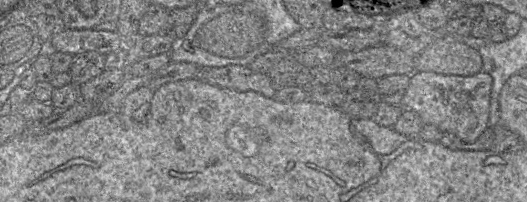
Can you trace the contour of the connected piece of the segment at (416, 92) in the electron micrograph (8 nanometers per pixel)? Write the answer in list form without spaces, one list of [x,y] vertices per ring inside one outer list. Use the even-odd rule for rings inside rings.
[[[483,70],[471,76],[443,75],[435,72],[413,72],[401,101],[403,109],[417,112],[424,124],[433,124],[464,142],[474,142],[489,127],[493,79]]]

